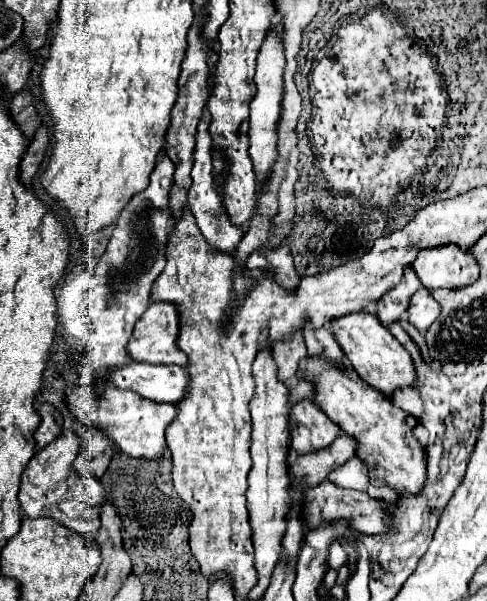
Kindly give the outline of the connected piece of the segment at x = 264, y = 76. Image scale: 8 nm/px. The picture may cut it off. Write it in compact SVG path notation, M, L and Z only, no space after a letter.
M273 27L269 31L269 37L265 39L259 57L257 57L257 73L255 73L255 83L257 83L257 95L251 101L251 127L249 127L249 139L251 139L251 159L255 165L255 171L259 177L265 177L269 173L271 163L277 159L277 121L281 115L281 97L283 97L283 67L285 67L285 55L283 55L283 45L281 45L281 29Z

